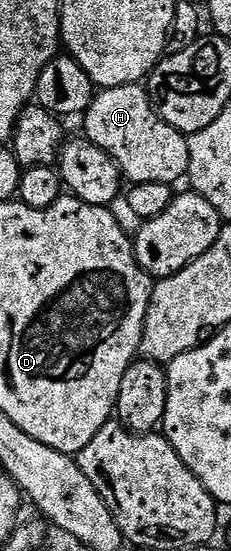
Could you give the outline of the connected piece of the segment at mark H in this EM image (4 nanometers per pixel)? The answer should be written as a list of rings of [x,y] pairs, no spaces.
[[[140,83],[103,88],[84,112],[82,122],[83,134],[119,165],[121,176],[129,184],[176,185],[187,176],[190,149],[186,136],[158,114]]]

